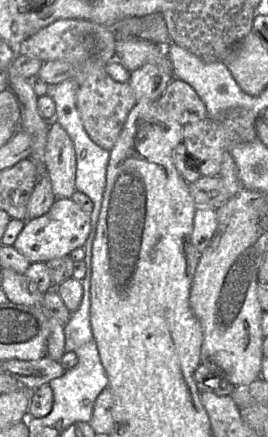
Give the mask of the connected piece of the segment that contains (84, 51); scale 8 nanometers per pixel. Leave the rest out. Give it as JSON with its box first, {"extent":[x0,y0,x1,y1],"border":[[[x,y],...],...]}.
{"extent":[16,19,136,151],"border":[[[59,19],[22,41],[16,48],[17,55],[27,55],[43,62],[62,60],[71,65],[72,78],[78,84],[76,105],[82,123],[91,140],[110,151],[115,145],[136,98],[129,82],[117,82],[106,72],[106,65],[116,57],[116,39],[111,28],[83,19]]]}

